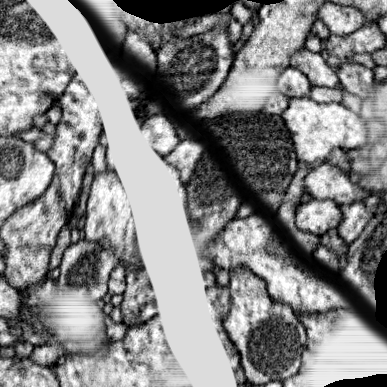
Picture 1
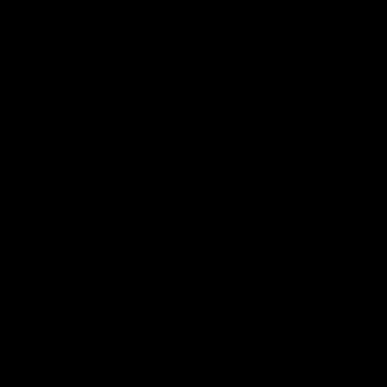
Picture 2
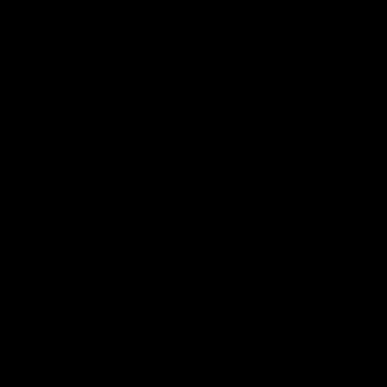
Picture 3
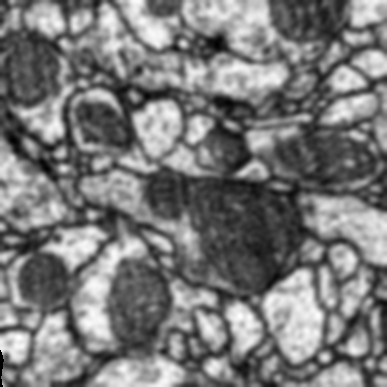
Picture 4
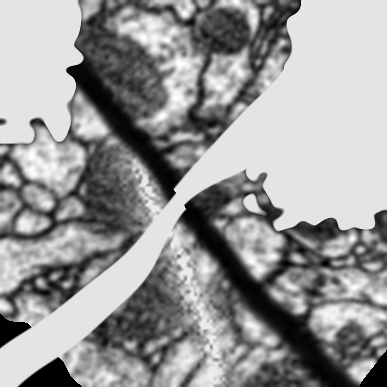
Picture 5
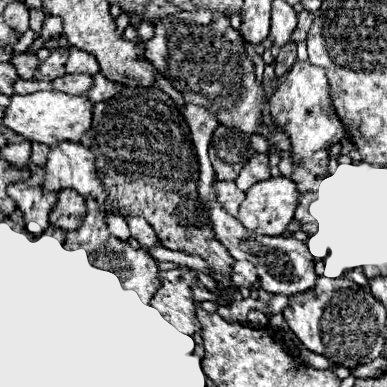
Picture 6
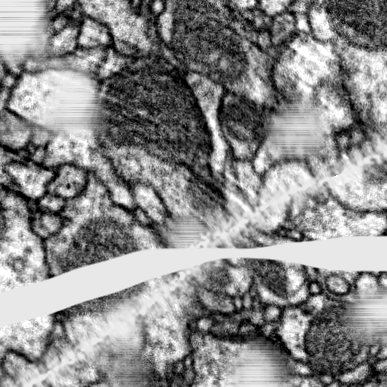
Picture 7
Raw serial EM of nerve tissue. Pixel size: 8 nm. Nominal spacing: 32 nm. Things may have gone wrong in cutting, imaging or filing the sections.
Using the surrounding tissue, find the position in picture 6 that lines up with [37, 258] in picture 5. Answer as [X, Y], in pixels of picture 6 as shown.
[107, 40]

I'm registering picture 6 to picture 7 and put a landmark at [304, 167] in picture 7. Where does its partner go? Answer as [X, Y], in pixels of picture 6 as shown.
[289, 179]

